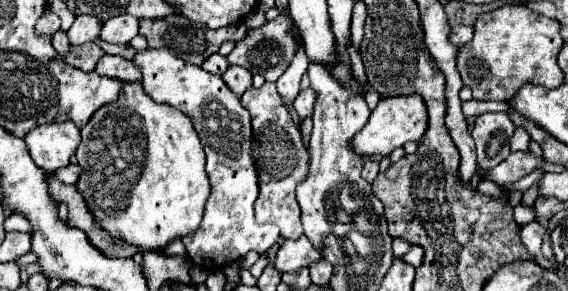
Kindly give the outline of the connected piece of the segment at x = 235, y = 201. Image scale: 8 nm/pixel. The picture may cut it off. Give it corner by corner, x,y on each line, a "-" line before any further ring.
147,49
137,53
135,63
143,73
145,93
157,103
183,111
193,121
207,155
211,195
205,203
201,227
197,227
193,235
185,235
185,239
181,239
187,249
187,257
193,265
211,271
241,259
249,251
257,251
259,255
265,253
277,243
279,231
275,231
273,225
259,225
255,221
253,203
259,195
259,187
251,157
253,129
249,111
245,111
237,95
231,95
221,75
211,75
197,65
185,63
165,49

